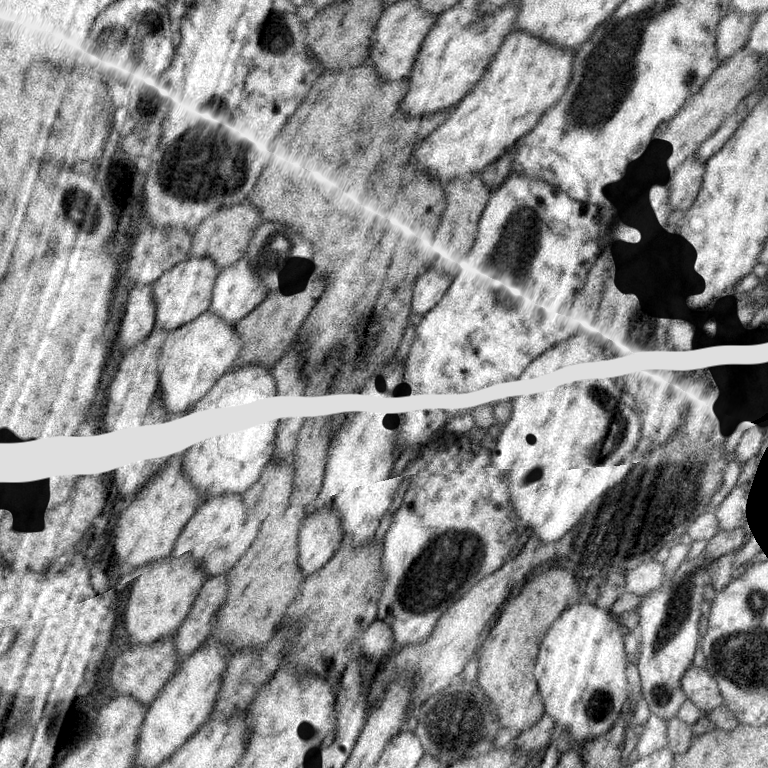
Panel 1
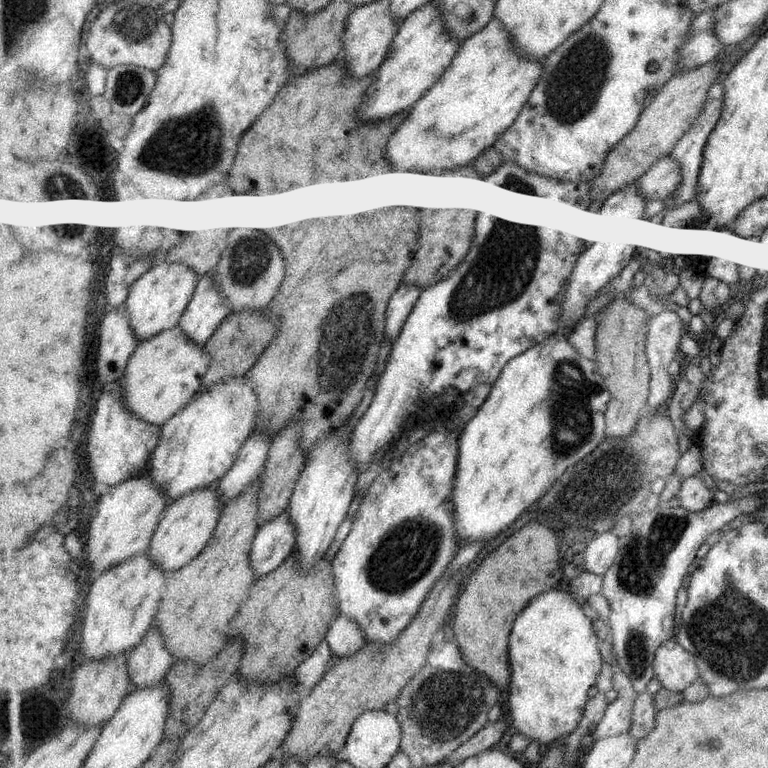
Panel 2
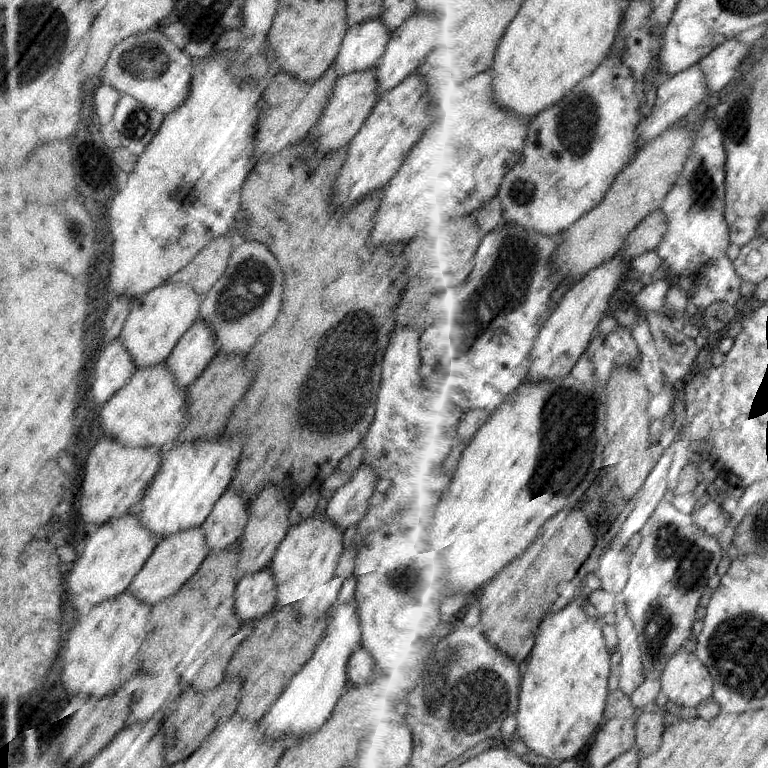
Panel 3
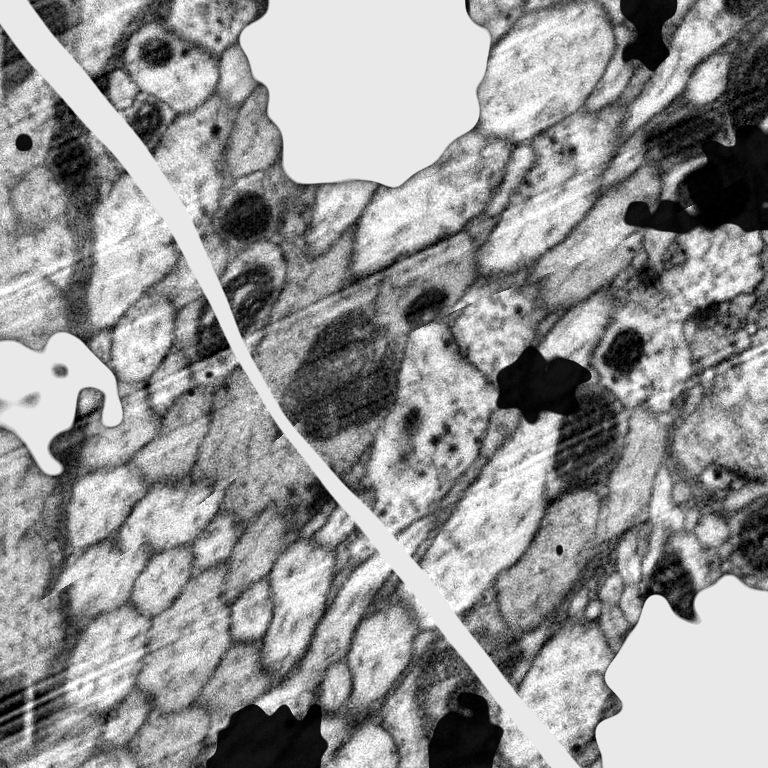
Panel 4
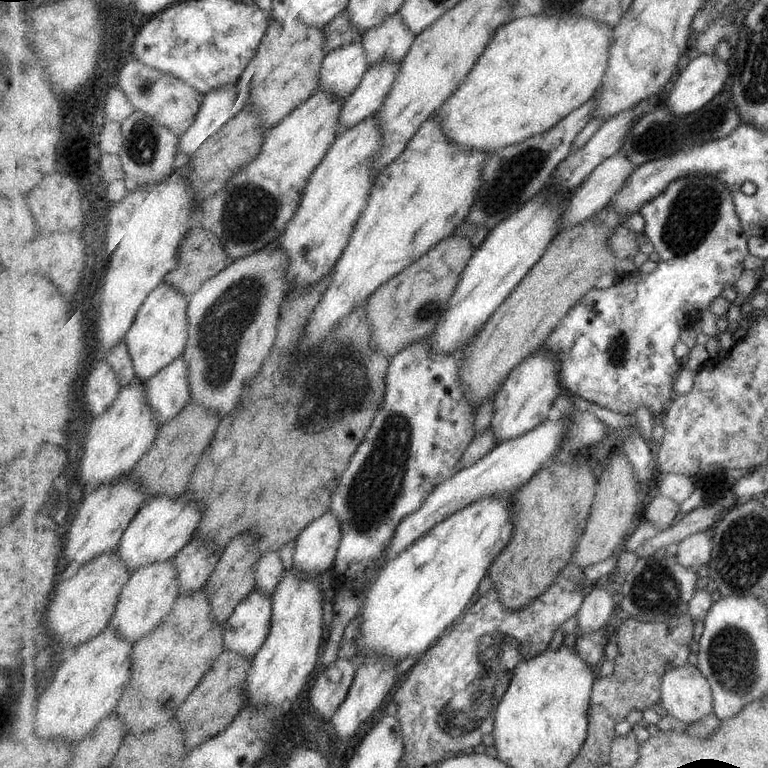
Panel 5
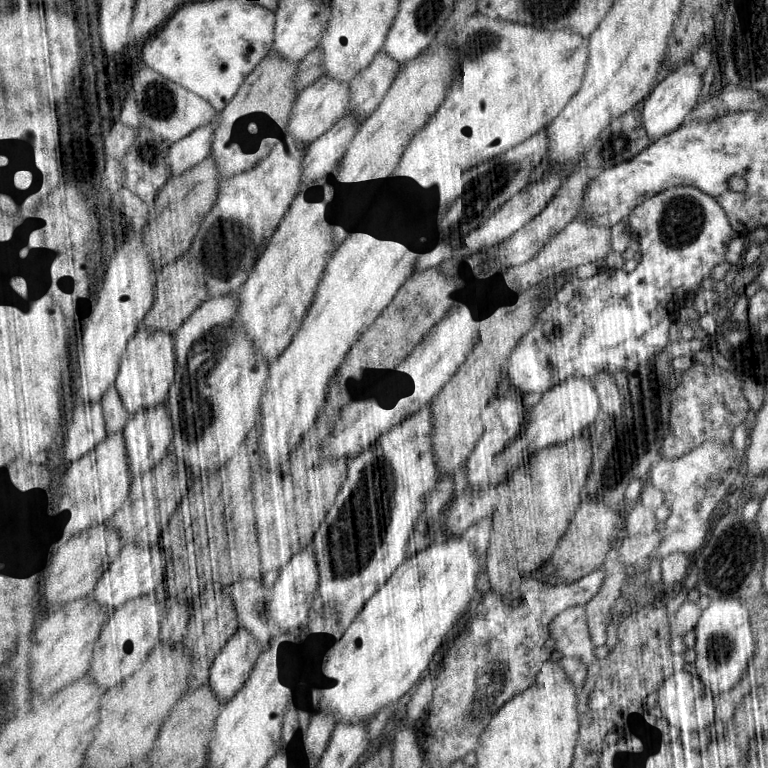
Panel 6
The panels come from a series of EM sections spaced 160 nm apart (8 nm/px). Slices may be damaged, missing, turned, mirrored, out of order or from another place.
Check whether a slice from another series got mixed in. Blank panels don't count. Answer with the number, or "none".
none

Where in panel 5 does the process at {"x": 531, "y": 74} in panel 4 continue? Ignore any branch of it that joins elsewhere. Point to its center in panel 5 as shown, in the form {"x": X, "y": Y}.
{"x": 540, "y": 69}

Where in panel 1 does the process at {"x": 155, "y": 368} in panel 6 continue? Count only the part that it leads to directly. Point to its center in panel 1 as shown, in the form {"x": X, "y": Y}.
{"x": 185, "y": 293}

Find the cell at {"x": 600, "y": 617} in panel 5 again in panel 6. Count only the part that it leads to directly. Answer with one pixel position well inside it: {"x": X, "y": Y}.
{"x": 572, "y": 631}

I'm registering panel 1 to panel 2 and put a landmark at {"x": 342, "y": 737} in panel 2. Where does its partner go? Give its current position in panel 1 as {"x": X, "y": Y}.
{"x": 367, "y": 758}

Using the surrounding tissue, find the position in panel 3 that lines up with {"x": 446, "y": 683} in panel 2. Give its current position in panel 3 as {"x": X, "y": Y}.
{"x": 464, "y": 682}

